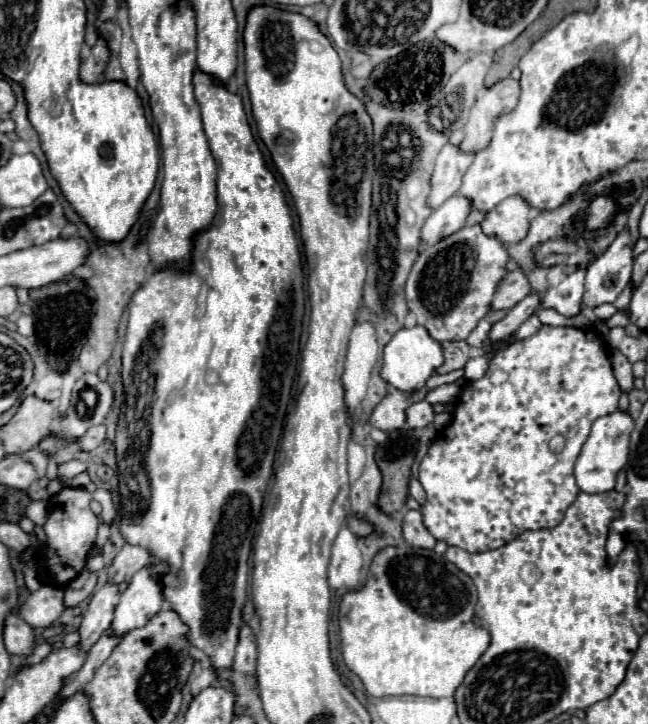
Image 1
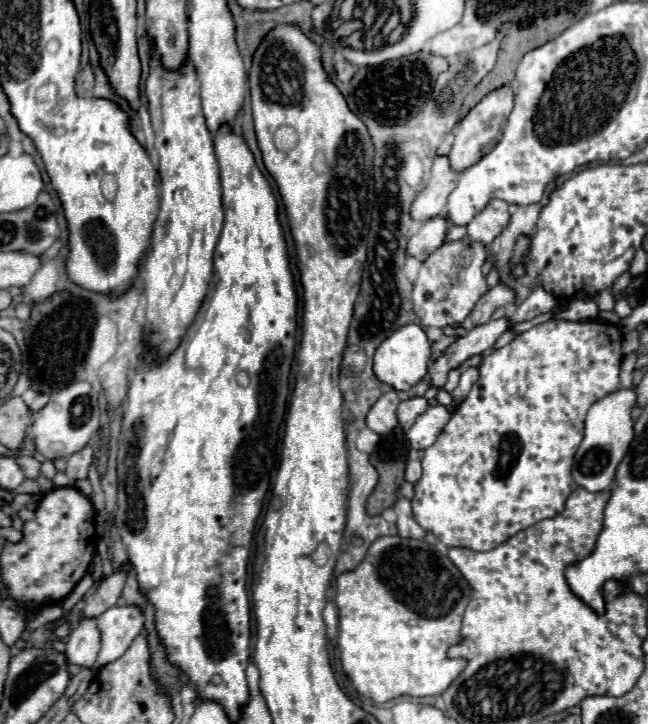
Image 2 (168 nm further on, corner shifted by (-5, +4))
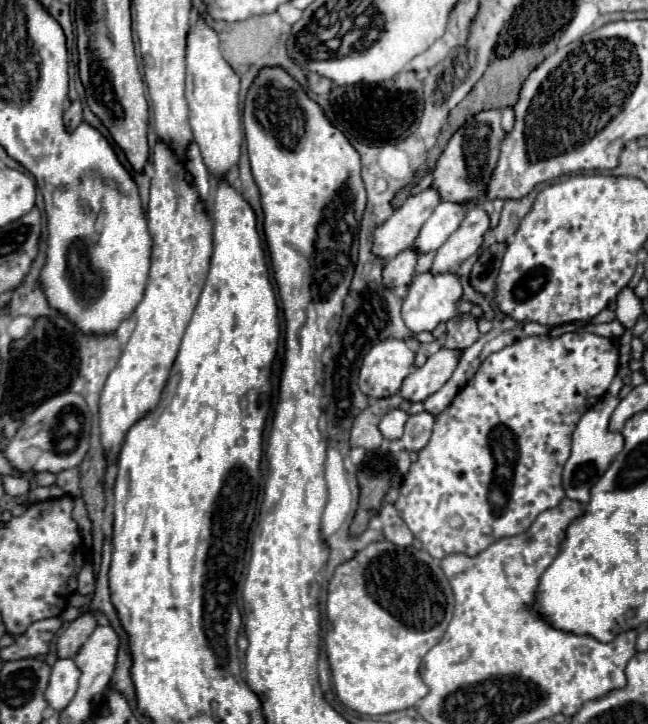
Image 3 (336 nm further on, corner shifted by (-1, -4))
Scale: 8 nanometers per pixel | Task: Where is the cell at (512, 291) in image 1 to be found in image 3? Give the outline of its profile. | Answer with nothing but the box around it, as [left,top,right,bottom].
[444,314,480,350]

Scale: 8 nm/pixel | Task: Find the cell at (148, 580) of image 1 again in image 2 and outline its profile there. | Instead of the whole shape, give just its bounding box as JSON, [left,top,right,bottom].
[94,606,144,672]

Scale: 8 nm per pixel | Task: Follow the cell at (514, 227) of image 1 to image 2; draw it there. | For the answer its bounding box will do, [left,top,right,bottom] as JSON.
[466,200,510,244]

